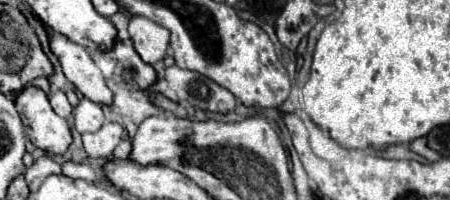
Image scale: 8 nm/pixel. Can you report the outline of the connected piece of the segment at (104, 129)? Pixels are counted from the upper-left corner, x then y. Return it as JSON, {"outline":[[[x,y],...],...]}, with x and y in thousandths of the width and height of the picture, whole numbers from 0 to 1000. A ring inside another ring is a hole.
{"outline":[[[233,610],[216,660],[184,670],[184,730],[202,790],[242,790],[273,690],[273,640],[260,610]]]}

